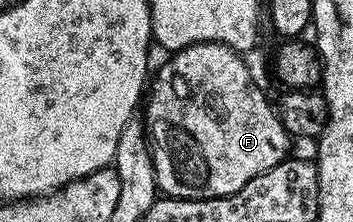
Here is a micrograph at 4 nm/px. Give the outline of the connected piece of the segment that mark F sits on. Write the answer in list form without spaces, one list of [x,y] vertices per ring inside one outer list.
[[[195,42],[175,51],[172,58],[150,82],[147,95],[148,118],[146,133],[152,152],[152,167],[156,173],[156,185],[161,195],[170,198],[221,198],[238,192],[254,176],[274,168],[289,157],[288,129],[280,121],[280,115],[268,103],[260,86],[252,82],[245,60],[229,46],[218,42]]]

